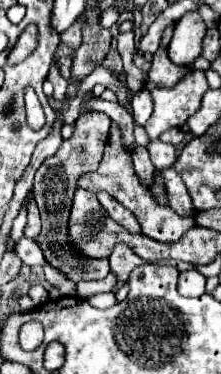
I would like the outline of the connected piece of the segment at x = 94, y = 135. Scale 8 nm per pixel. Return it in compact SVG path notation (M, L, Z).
M87 111L81 115L81 125L75 125L75 131L71 139L63 141L59 151L45 159L41 167L35 173L35 185L33 185L33 199L39 205L41 211L41 223L43 229L39 233L39 243L45 253L45 259L49 265L57 267L63 271L71 281L89 281L89 279L103 279L109 273L109 261L107 259L87 259L81 255L75 255L69 251L67 243L67 219L69 219L69 209L71 209L71 199L75 193L75 181L81 173L85 171L95 171L99 165L99 159L103 157L103 147L105 139L109 133L111 119L105 113L99 111Z

